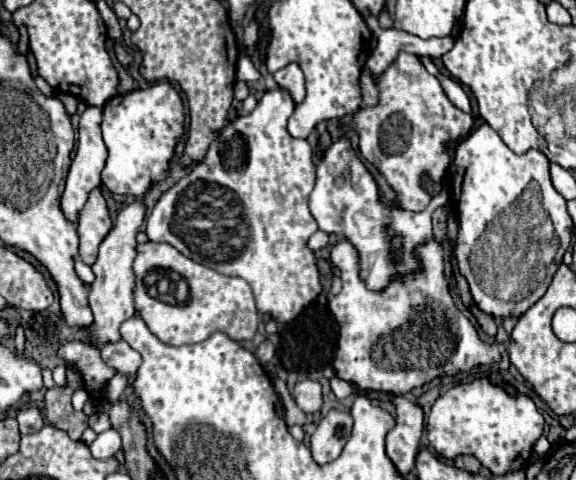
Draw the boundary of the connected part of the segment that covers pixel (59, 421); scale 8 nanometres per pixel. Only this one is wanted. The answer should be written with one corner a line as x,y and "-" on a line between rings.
68,367
68,387
60,389
48,389
44,395
44,417
48,419
50,425
66,431
72,439
80,439
84,429
88,427
88,415
82,411
74,411
70,397
76,389
82,387
80,373
72,367

